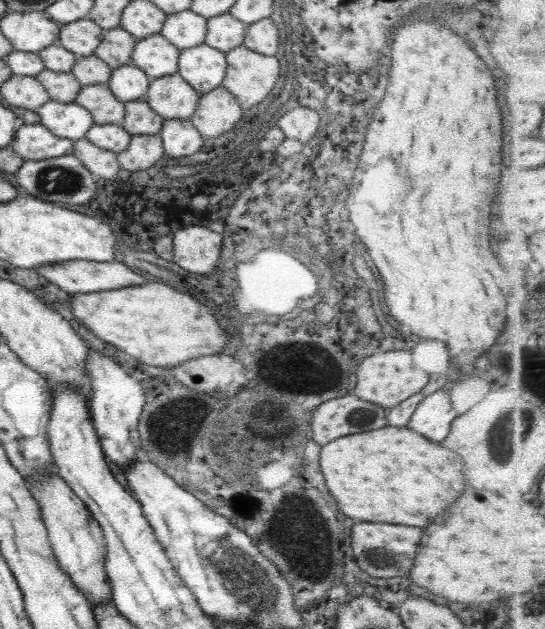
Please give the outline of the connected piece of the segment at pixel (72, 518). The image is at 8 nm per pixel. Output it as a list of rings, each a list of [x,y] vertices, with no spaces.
[[[52,466],[50,471],[40,471],[38,475],[28,477],[26,482],[32,497],[34,497],[40,505],[42,522],[44,522],[44,526],[46,526],[51,547],[57,556],[58,564],[62,567],[62,570],[70,577],[70,580],[73,580],[75,587],[89,600],[88,604],[90,604],[92,608],[96,608],[96,606],[100,606],[100,604],[110,604],[112,593],[111,586],[109,585],[110,578],[107,578],[105,571],[107,546],[103,539],[104,532],[102,531],[102,527],[92,518],[92,514],[90,514],[87,506],[78,496],[74,495],[74,492],[72,492],[70,486],[66,484],[66,481],[58,476],[58,470],[55,466]]]

